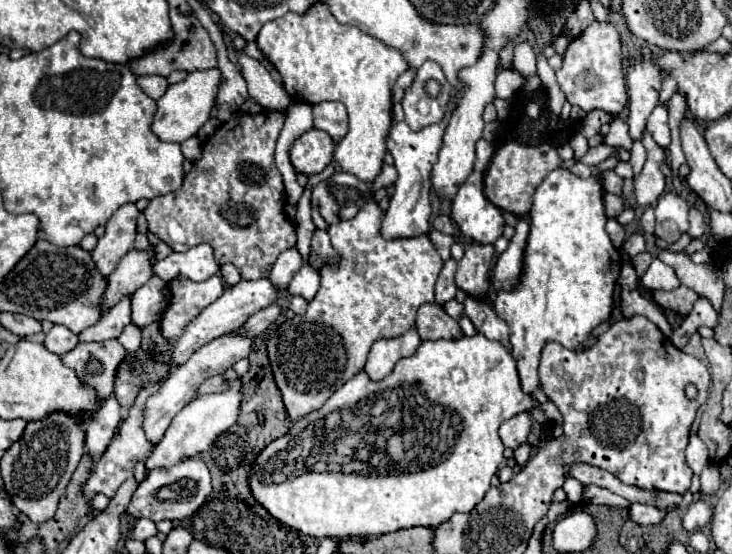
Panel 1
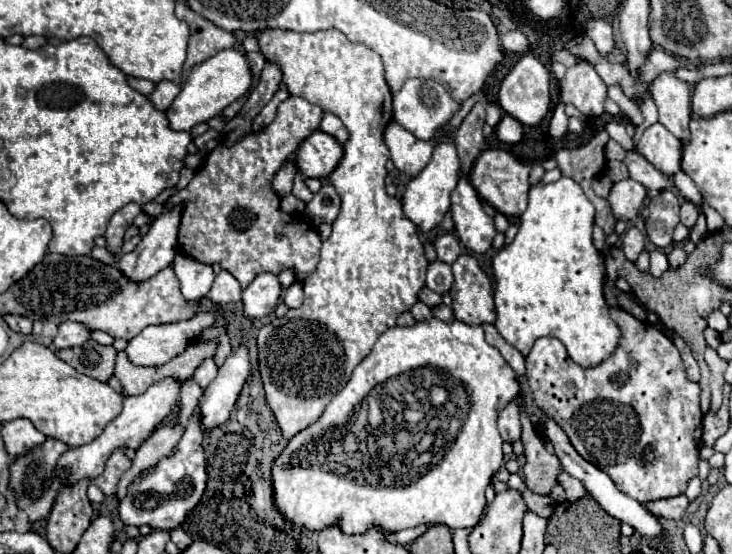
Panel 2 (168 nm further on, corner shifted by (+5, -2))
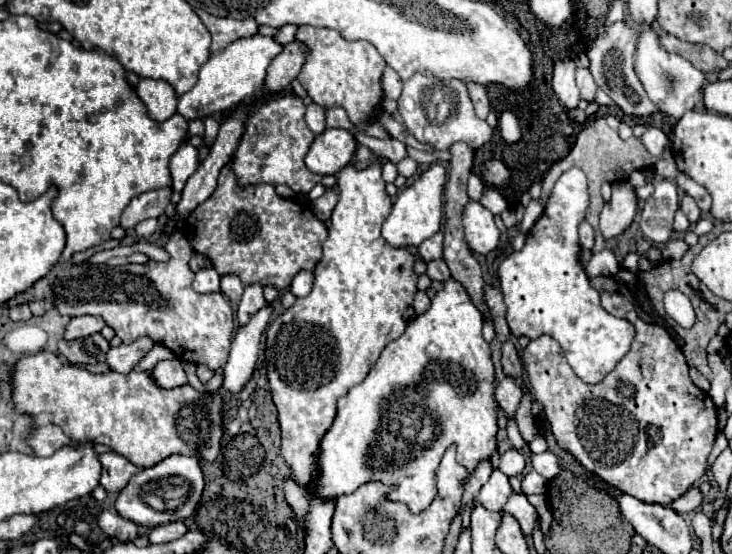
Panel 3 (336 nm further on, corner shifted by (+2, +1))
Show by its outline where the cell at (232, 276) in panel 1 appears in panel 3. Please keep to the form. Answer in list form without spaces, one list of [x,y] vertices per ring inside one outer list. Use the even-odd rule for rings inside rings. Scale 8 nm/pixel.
[[[226,274],[226,276],[222,276],[220,292],[222,292],[226,298],[230,298],[230,302],[240,302],[242,292],[244,292],[244,286],[242,286],[242,282],[240,282],[238,276]]]

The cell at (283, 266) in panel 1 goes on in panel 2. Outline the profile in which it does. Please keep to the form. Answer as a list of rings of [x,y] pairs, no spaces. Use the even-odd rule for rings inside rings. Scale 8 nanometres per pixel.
[[[263,273],[253,279],[253,283],[243,289],[243,313],[245,317],[259,319],[267,317],[275,305],[281,301],[281,285],[277,281],[277,275]]]

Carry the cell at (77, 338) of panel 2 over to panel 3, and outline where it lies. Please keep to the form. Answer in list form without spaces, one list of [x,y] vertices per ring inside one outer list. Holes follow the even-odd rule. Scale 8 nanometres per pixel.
[[[78,316],[72,318],[64,330],[66,340],[76,340],[76,338],[86,338],[104,328],[104,320],[100,316]]]

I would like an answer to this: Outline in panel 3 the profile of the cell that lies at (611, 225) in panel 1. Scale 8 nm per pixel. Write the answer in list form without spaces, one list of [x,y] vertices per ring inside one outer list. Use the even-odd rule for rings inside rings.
[[[586,220],[580,224],[580,244],[586,250],[590,250],[594,246],[594,228]]]

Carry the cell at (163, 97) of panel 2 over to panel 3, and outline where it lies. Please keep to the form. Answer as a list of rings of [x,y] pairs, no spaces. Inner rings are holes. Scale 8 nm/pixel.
[[[142,78],[140,84],[136,86],[136,92],[138,92],[140,100],[146,104],[152,120],[162,122],[176,114],[178,98],[176,98],[174,88],[168,82]]]

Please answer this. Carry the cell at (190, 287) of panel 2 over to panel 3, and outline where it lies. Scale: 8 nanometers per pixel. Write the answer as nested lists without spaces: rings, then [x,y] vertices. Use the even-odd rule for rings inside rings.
[[[206,268],[196,272],[192,288],[200,294],[208,294],[208,292],[218,292],[220,290],[220,274],[214,268]]]

